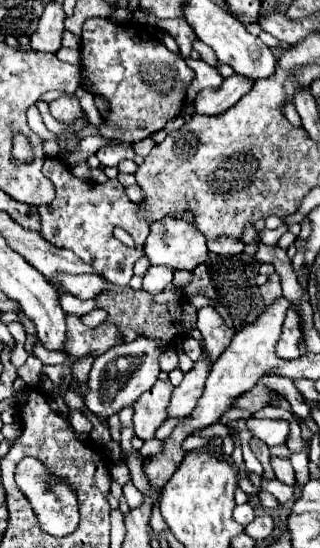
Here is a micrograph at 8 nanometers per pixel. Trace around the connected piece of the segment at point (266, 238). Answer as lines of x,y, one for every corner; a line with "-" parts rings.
282,224
278,229
269,230
265,228
261,232
261,241
264,244
275,246
279,238
288,231
288,226
286,224

